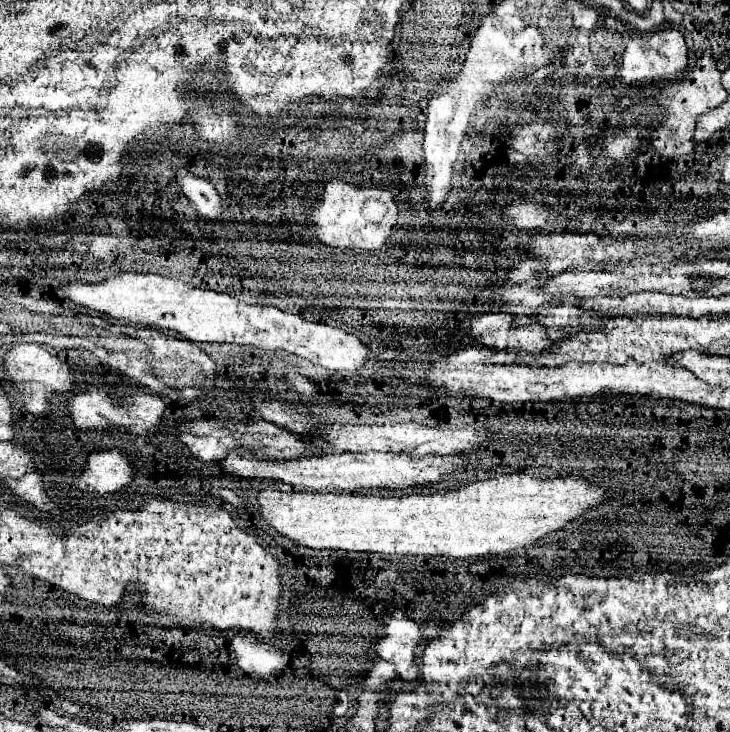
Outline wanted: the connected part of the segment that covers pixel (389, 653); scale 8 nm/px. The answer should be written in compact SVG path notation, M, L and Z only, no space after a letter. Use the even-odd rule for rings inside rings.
M393 609L389 615L383 617L385 635L375 645L375 653L393 663L395 671L401 679L413 681L417 677L417 647L421 641L419 625L413 623L401 609Z

